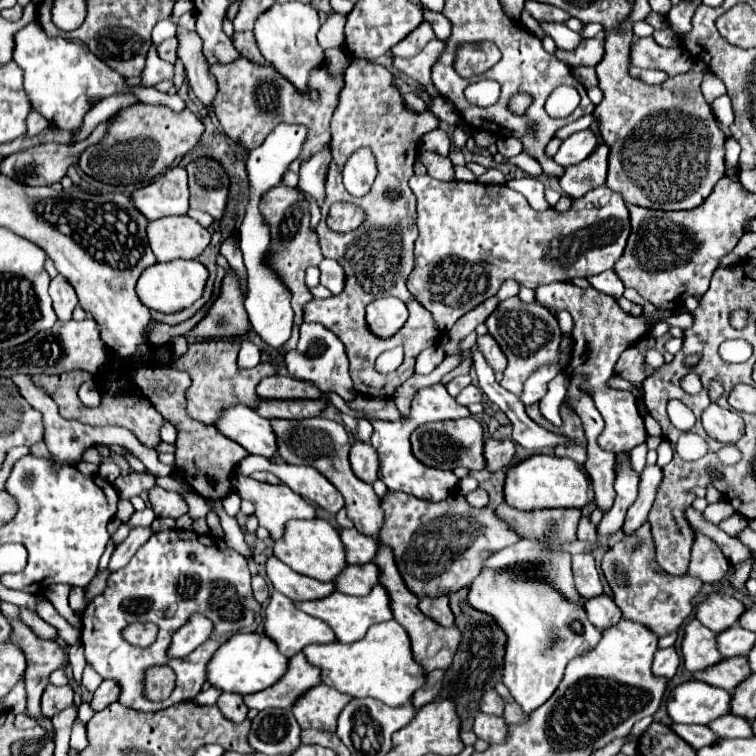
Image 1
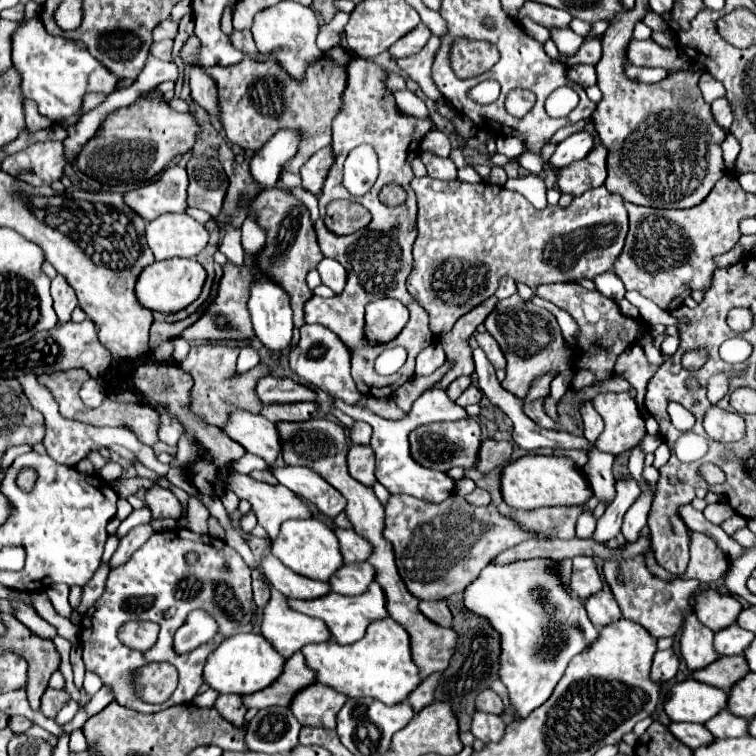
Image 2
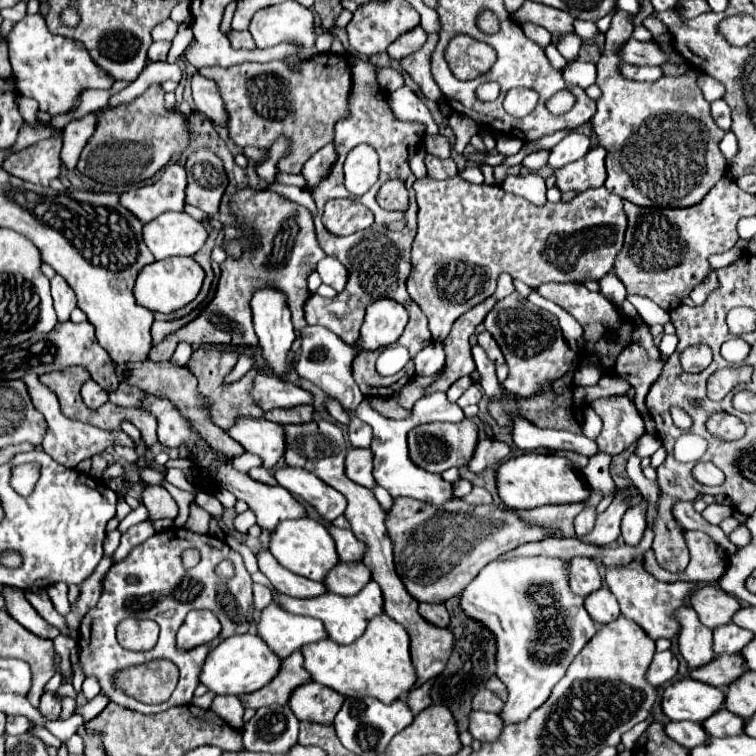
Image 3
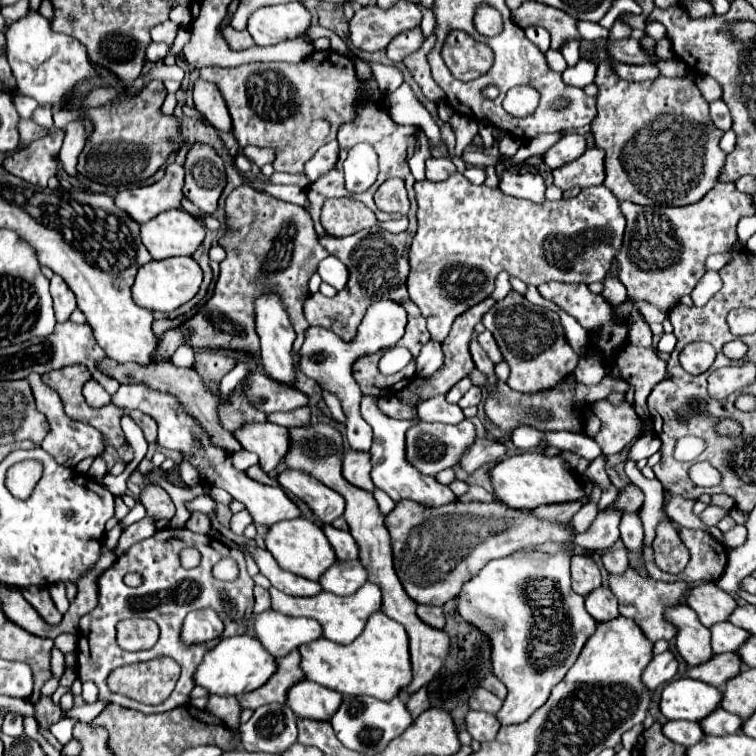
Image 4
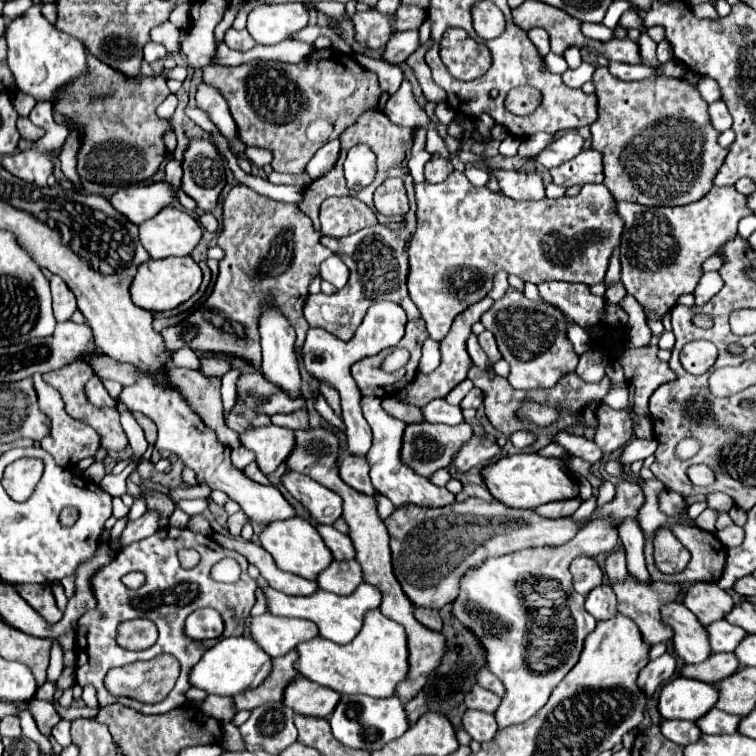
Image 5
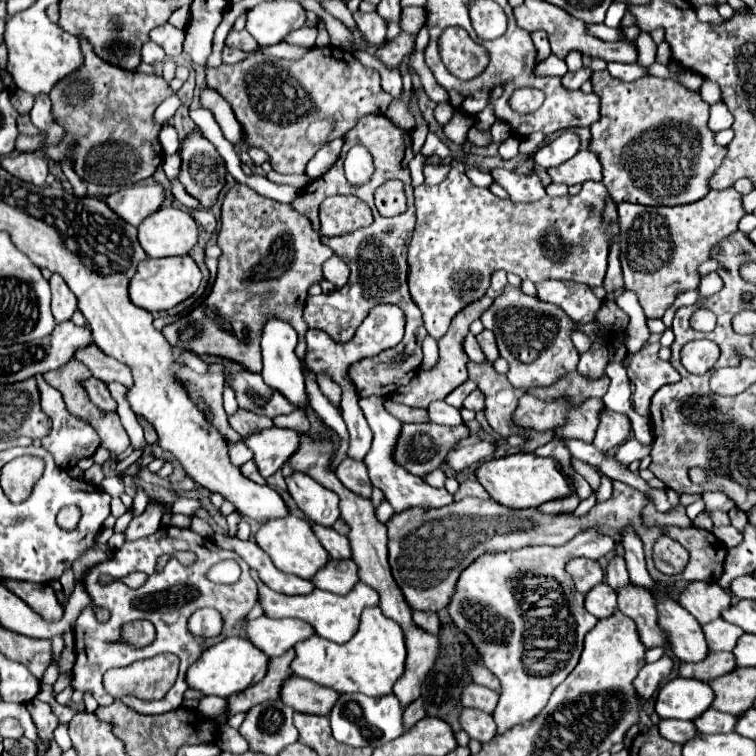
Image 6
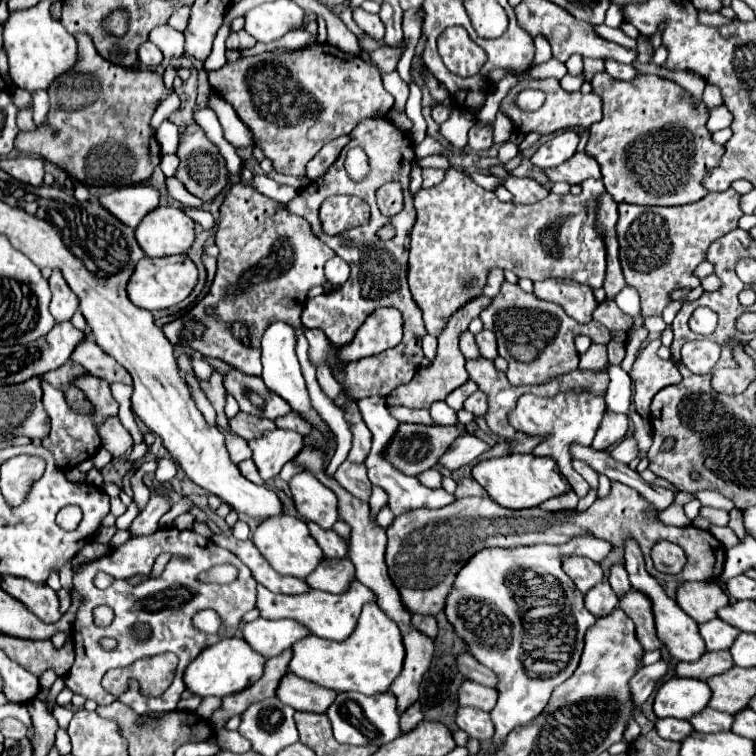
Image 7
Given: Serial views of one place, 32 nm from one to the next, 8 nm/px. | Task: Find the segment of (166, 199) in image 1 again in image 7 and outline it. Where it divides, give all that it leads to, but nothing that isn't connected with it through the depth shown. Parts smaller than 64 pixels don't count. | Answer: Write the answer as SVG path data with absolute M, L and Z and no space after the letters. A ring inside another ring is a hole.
M162 154L159 167L161 167L166 177L172 177L176 174L178 162L180 162L180 160L178 160L178 156L176 156L176 154ZM122 186L98 200L110 214L120 218L120 222L136 228L140 220L158 206L160 192L154 186Z

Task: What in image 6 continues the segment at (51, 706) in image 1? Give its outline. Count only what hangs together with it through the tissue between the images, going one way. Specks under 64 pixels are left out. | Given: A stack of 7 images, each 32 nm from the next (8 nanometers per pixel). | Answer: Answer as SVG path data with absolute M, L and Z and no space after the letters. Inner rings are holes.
M34 698L34 700L30 700L30 702L26 704L26 708L28 708L28 712L32 714L32 720L34 720L36 728L38 728L38 734L40 734L44 740L52 740L52 730L58 726L58 718L54 716L50 704L40 702L38 698Z

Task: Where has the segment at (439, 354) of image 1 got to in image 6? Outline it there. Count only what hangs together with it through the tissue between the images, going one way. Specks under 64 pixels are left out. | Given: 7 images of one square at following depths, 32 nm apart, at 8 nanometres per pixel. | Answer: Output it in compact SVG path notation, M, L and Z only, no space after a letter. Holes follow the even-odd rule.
M428 336L424 340L422 350L424 350L424 358L422 358L420 368L422 370L432 370L436 366L436 362L438 362L438 344L436 344L436 340L432 336Z

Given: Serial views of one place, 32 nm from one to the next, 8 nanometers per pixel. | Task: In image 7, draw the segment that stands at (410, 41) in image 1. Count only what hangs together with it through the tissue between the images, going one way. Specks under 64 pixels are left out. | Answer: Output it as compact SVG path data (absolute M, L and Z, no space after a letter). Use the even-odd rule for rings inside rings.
M402 40L400 46L382 46L374 52L370 52L370 58L376 62L380 72L392 72L398 66L398 60L402 58L406 50L406 40Z

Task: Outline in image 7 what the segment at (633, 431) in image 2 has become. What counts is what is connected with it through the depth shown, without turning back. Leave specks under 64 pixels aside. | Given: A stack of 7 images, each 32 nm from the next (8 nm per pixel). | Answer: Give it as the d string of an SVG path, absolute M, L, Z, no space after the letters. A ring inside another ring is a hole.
M606 410L601 424L596 432L592 446L596 450L608 450L618 444L628 431L628 417Z

